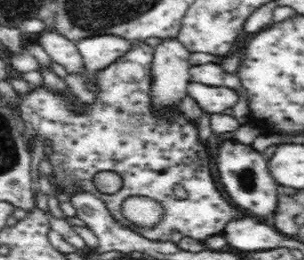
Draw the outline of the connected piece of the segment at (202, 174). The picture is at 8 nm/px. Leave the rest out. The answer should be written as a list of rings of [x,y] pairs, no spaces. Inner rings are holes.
[[[143,40],[134,41],[131,49],[117,59],[107,68],[99,69],[94,73],[94,85],[92,86],[96,92],[96,100],[91,104],[80,102],[73,93],[69,95],[61,95],[50,89],[39,89],[27,93],[25,97],[21,97],[19,101],[19,109],[21,109],[21,117],[25,121],[25,131],[23,137],[31,137],[33,135],[41,135],[45,139],[51,141],[53,147],[53,179],[47,183],[55,181],[55,185],[59,189],[69,189],[71,183],[79,183],[85,192],[89,192],[98,199],[101,199],[108,207],[111,216],[121,222],[123,225],[136,231],[139,235],[150,239],[151,241],[170,241],[173,230],[179,231],[185,237],[203,241],[209,235],[221,233],[227,225],[227,221],[231,221],[233,217],[241,217],[241,211],[235,209],[221,193],[217,183],[213,181],[211,175],[211,163],[209,163],[209,151],[205,145],[201,145],[197,141],[197,127],[193,123],[189,123],[181,113],[175,115],[171,119],[171,123],[163,123],[159,119],[153,117],[151,113],[151,87],[153,84],[152,68],[155,61],[155,48],[149,46]],[[99,171],[113,171],[123,180],[123,187],[117,193],[109,195],[107,193],[99,193],[97,187],[93,183],[93,177]],[[175,185],[179,185],[181,189],[185,189],[187,197],[185,199],[177,199],[175,196]],[[127,197],[149,197],[157,201],[163,206],[163,217],[157,225],[153,227],[139,227],[131,223],[121,213],[121,205]]]

